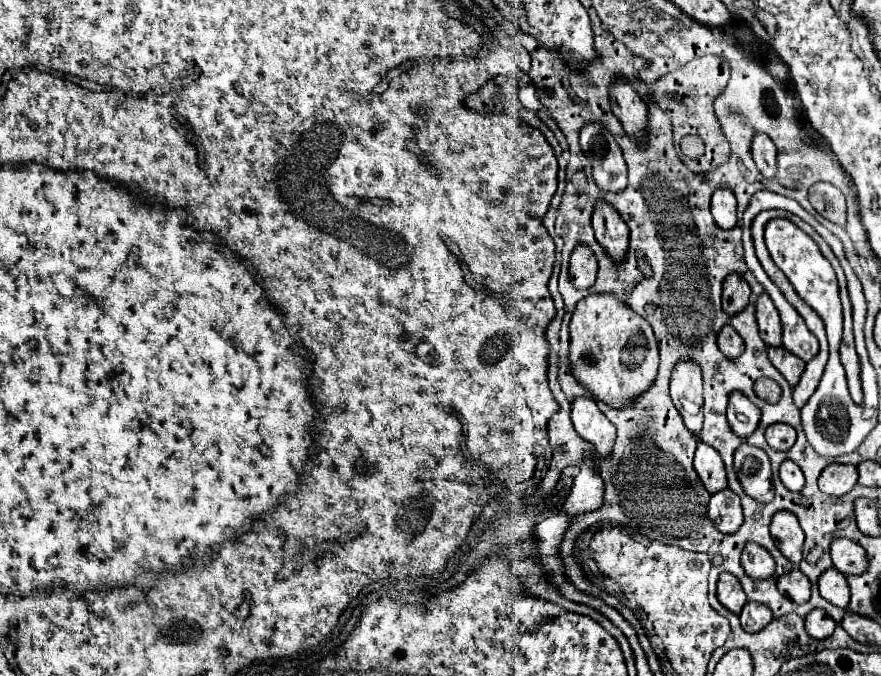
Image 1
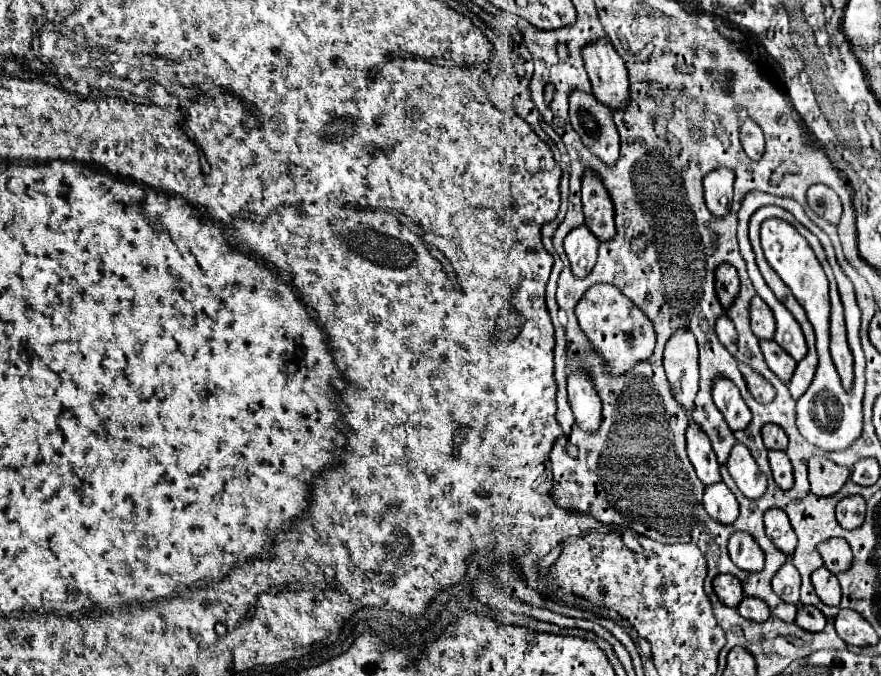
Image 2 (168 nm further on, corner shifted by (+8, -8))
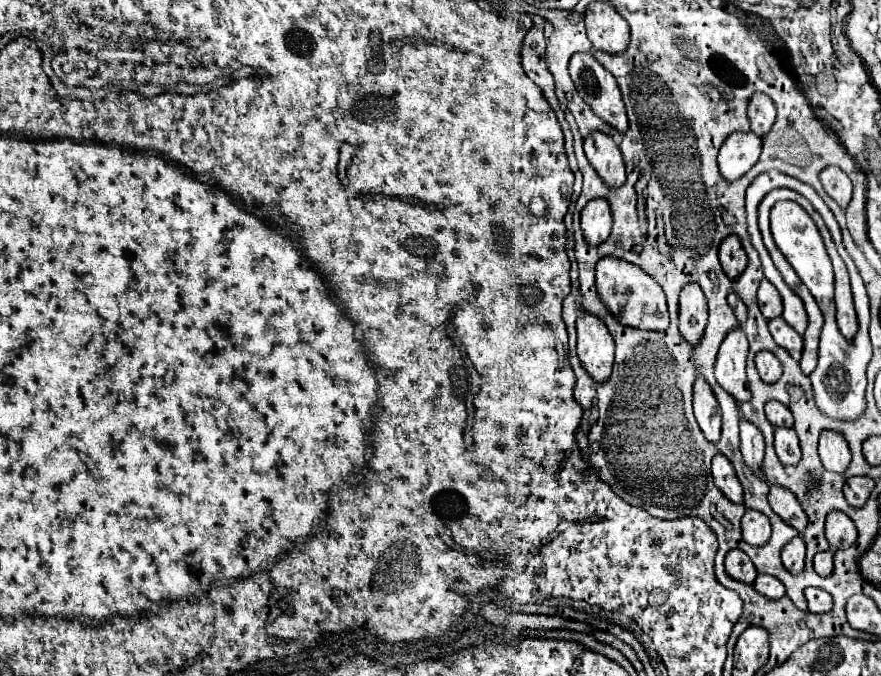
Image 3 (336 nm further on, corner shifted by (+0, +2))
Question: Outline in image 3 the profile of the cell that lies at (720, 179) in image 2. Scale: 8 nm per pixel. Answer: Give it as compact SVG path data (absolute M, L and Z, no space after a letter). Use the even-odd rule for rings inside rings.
M752 131L748 133L732 133L728 141L720 147L718 155L718 167L720 175L726 181L736 181L740 175L744 175L750 167L756 165L762 149L762 139L756 137Z

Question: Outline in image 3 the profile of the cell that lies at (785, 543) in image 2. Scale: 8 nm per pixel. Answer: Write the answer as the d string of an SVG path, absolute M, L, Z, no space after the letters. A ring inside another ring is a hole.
M770 485L768 503L782 517L782 521L786 525L796 529L798 533L802 533L806 529L808 515L804 513L802 505L798 503L798 499L796 499L796 495L792 491L788 491L784 487L778 487L778 485Z

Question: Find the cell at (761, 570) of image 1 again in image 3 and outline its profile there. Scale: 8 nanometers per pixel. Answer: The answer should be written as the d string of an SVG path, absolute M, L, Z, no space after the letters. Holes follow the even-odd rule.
M746 509L742 517L742 539L748 545L766 545L770 539L770 521L764 513Z

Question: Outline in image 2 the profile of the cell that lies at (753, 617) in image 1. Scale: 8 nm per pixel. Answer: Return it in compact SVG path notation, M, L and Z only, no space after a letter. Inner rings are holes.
M744 597L738 605L738 611L742 617L752 621L766 621L770 617L770 607L758 597Z

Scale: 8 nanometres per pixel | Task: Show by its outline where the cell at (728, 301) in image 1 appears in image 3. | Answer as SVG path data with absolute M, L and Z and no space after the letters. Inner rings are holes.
M726 237L720 245L720 265L724 269L724 273L734 281L738 279L746 265L748 265L748 259L746 259L746 253L738 241L738 237Z

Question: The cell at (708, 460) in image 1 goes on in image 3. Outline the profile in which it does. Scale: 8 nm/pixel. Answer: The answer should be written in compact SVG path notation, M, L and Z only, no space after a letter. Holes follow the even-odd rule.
M702 377L694 383L694 417L704 437L710 443L716 443L720 439L720 409L712 389Z

